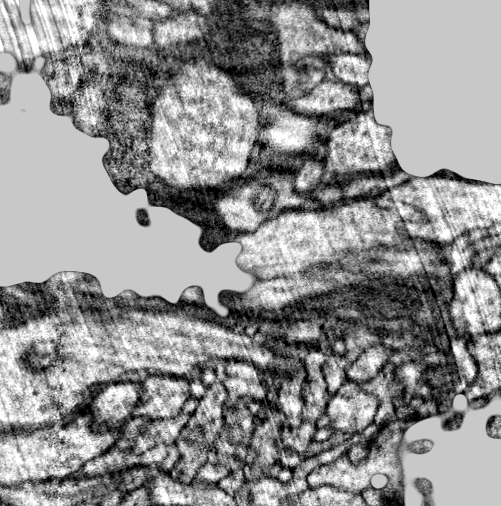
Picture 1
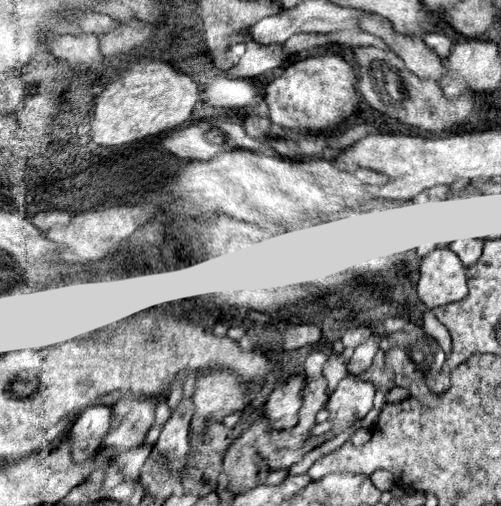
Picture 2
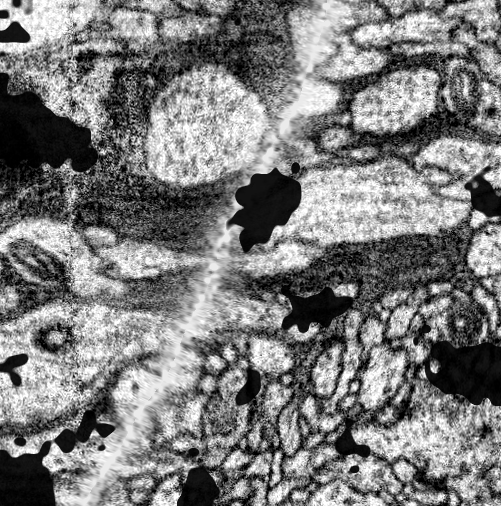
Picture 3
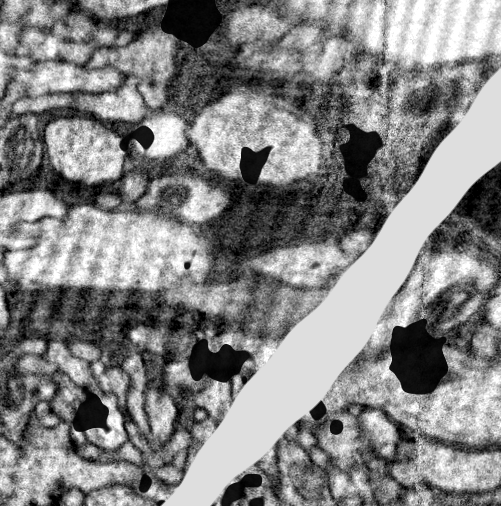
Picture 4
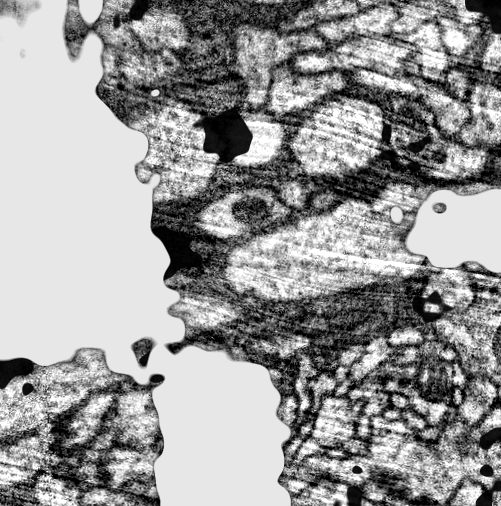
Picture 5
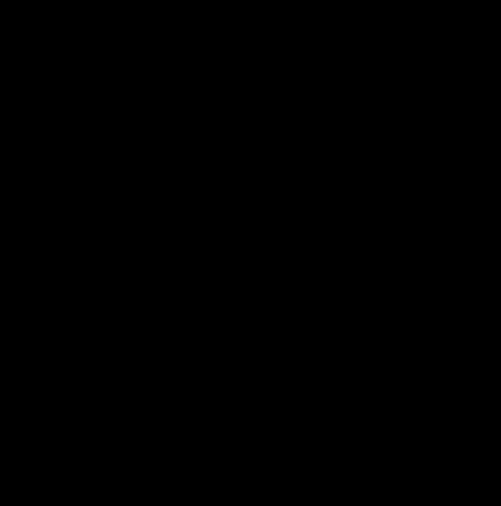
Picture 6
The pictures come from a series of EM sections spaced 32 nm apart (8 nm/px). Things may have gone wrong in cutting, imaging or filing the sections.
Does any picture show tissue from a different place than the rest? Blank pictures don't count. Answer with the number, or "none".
none

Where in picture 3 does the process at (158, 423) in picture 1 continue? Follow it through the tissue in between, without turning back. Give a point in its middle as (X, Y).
(173, 421)

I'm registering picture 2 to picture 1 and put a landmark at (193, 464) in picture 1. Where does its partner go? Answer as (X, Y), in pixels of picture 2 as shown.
(158, 498)

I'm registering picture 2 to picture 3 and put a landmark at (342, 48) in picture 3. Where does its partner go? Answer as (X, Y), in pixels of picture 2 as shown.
(248, 47)

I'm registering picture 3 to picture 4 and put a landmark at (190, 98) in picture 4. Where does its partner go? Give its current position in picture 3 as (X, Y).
(272, 83)

